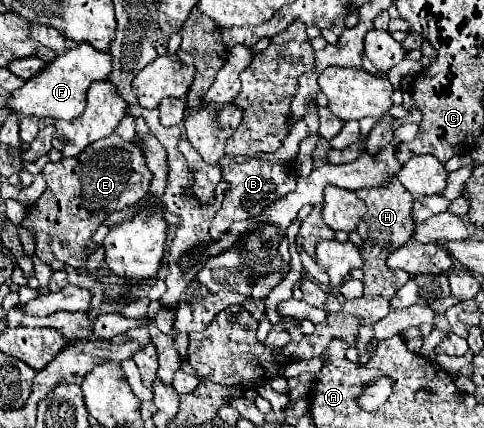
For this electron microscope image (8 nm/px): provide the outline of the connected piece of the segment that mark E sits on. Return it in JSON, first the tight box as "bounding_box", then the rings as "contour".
{"bounding_box":[21,134,153,268],"contour":[[[119,134],[89,144],[89,148],[75,158],[47,162],[43,174],[47,178],[47,190],[35,202],[31,216],[23,218],[21,226],[35,232],[35,254],[41,262],[51,264],[53,260],[61,260],[73,268],[83,268],[89,254],[99,248],[93,242],[93,232],[107,216],[137,204],[149,192],[153,178],[145,166],[141,148]]]}

